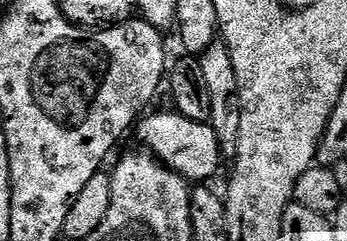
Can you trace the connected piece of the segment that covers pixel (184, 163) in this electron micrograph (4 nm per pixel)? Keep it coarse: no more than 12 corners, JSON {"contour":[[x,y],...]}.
{"contour":[[148,113],[134,136],[192,185],[220,171],[210,123]]}

